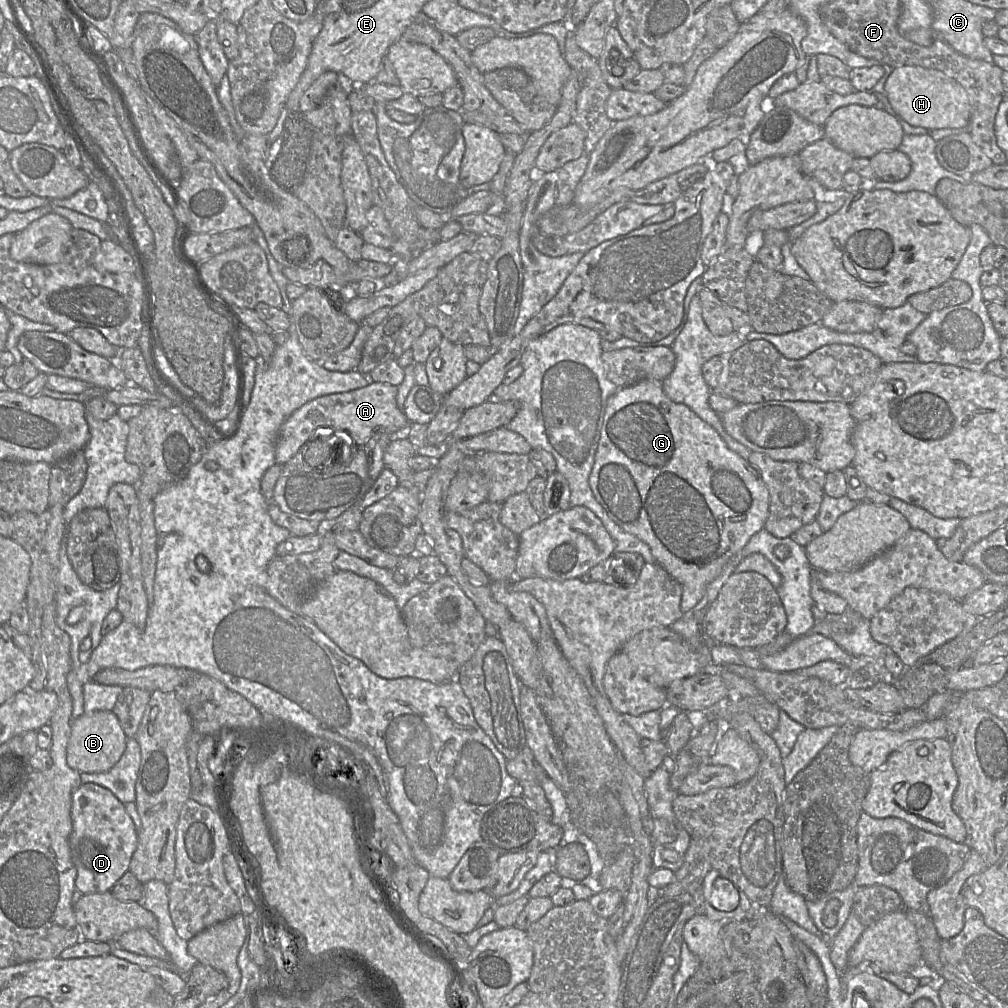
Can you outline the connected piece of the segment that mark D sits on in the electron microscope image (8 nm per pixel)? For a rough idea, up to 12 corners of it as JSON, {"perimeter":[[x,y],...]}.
{"perimeter":[[107,788],[72,794],[71,859],[81,894],[129,871],[138,830]]}

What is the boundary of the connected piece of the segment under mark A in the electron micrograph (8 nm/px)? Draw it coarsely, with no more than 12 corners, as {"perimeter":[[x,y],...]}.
{"perimeter":[[398,386],[311,400],[282,424],[275,447],[284,466],[318,427],[363,447],[409,423]]}

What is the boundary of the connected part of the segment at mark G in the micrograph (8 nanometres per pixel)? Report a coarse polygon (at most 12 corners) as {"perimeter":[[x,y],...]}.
{"perimeter":[[662,381],[608,398],[594,497],[683,613],[769,492]]}

